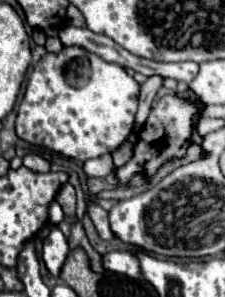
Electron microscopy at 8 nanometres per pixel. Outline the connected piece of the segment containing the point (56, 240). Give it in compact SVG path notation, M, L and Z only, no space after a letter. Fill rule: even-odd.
M53 228L49 232L49 236L43 242L43 262L47 266L47 270L57 276L65 258L69 254L69 246L67 246L67 238L63 236L63 232L59 228Z

